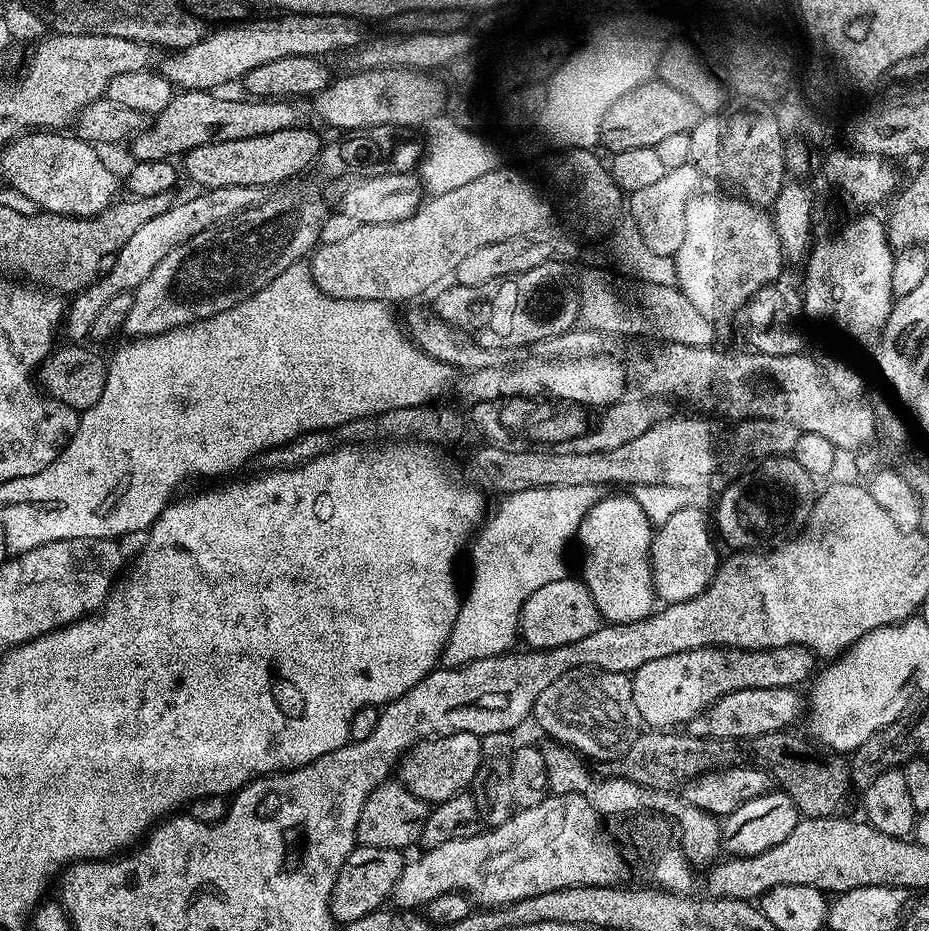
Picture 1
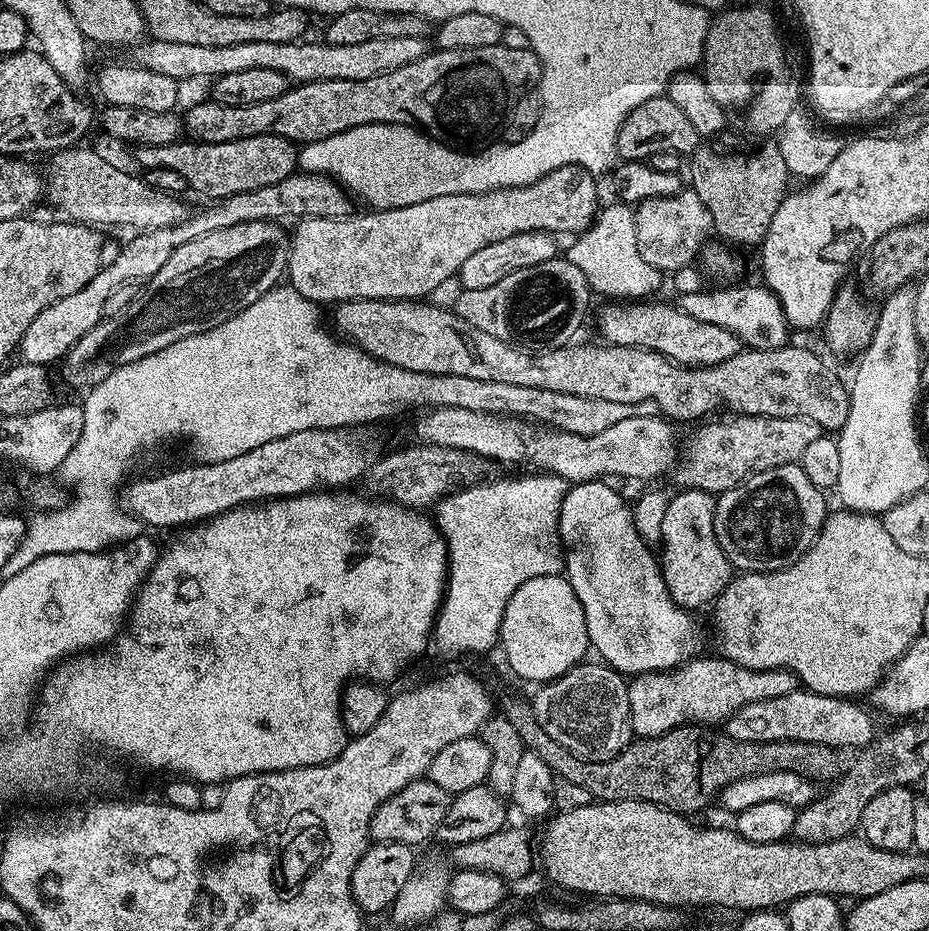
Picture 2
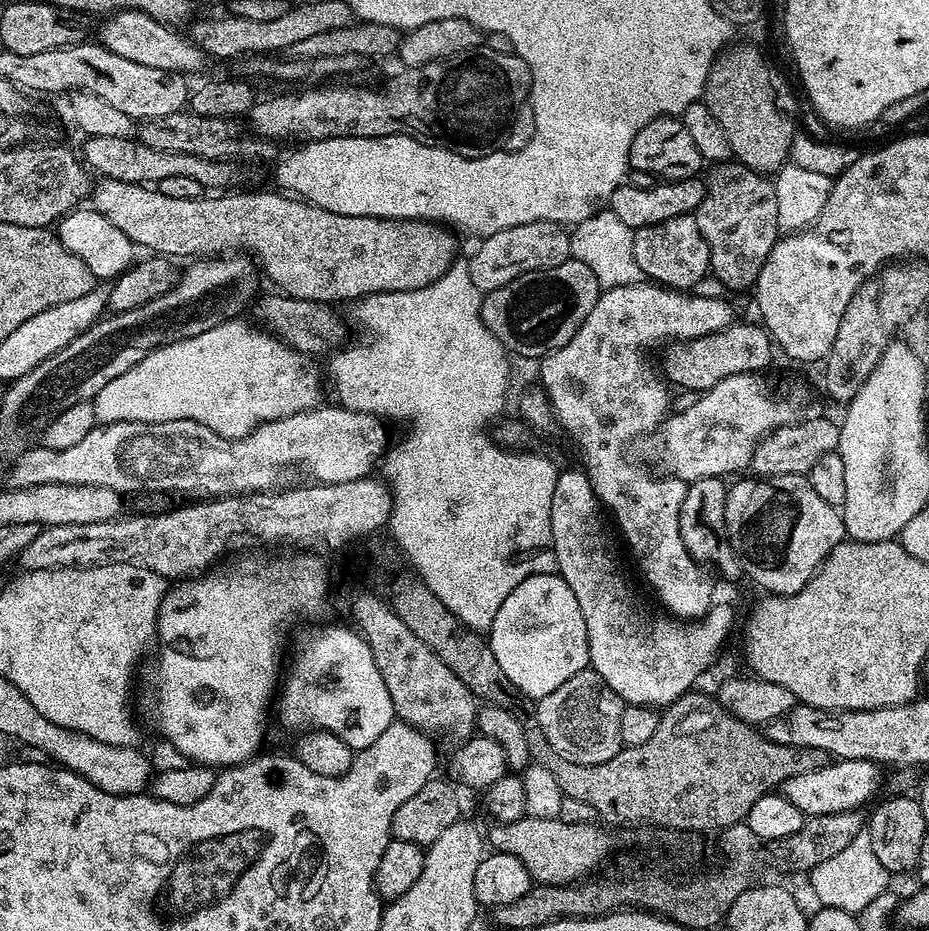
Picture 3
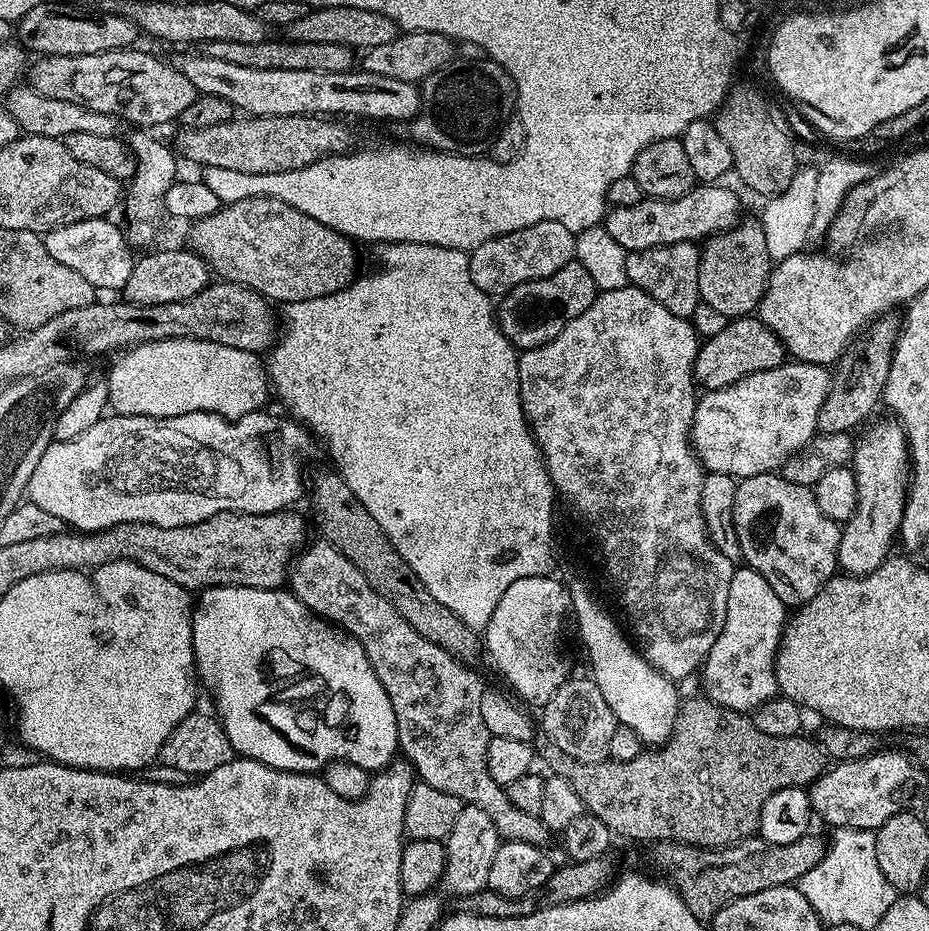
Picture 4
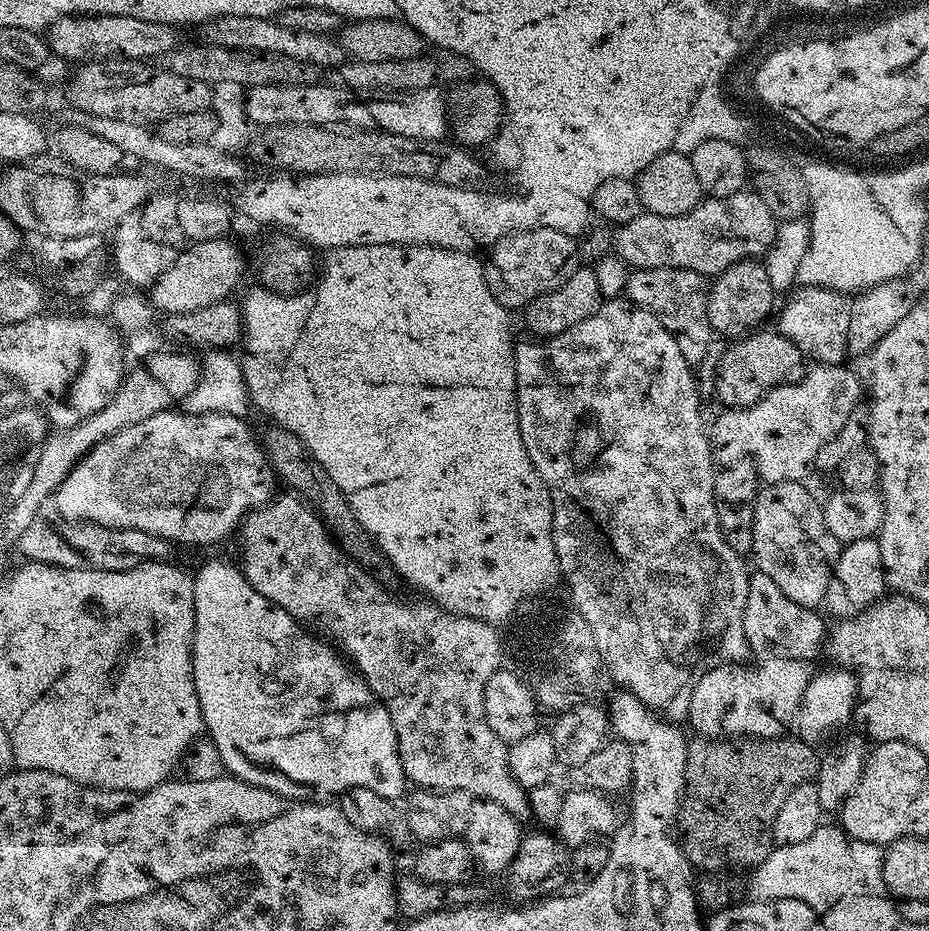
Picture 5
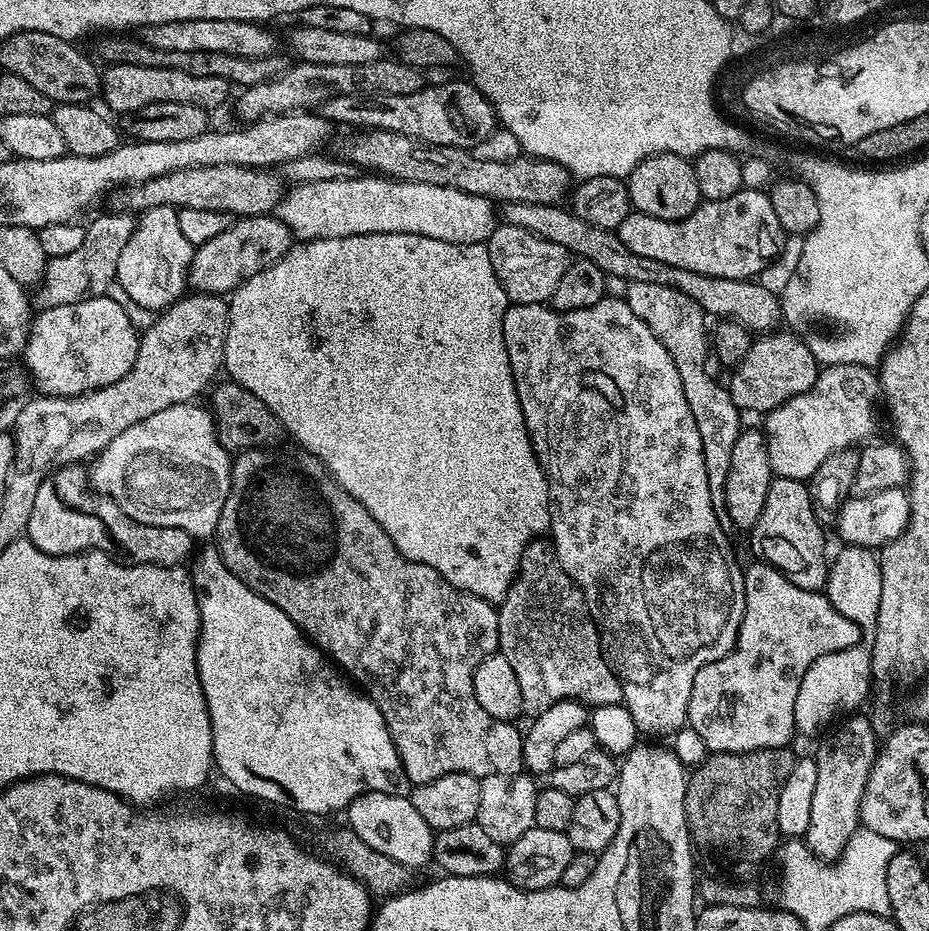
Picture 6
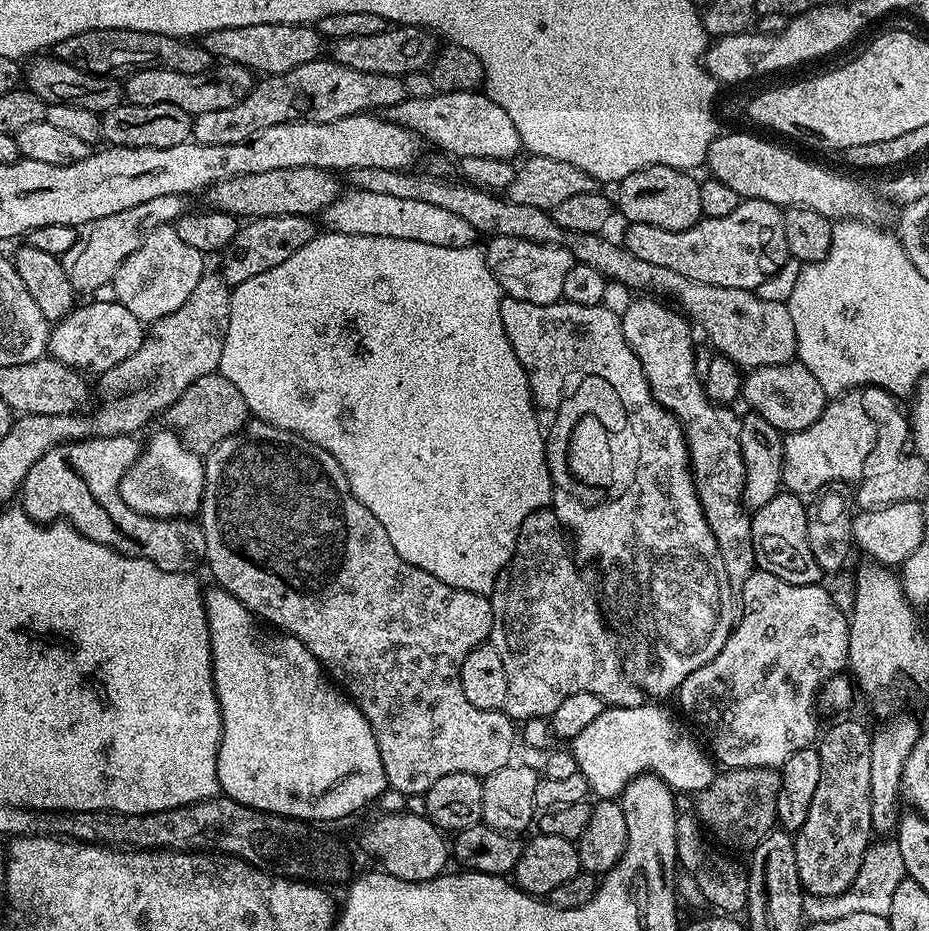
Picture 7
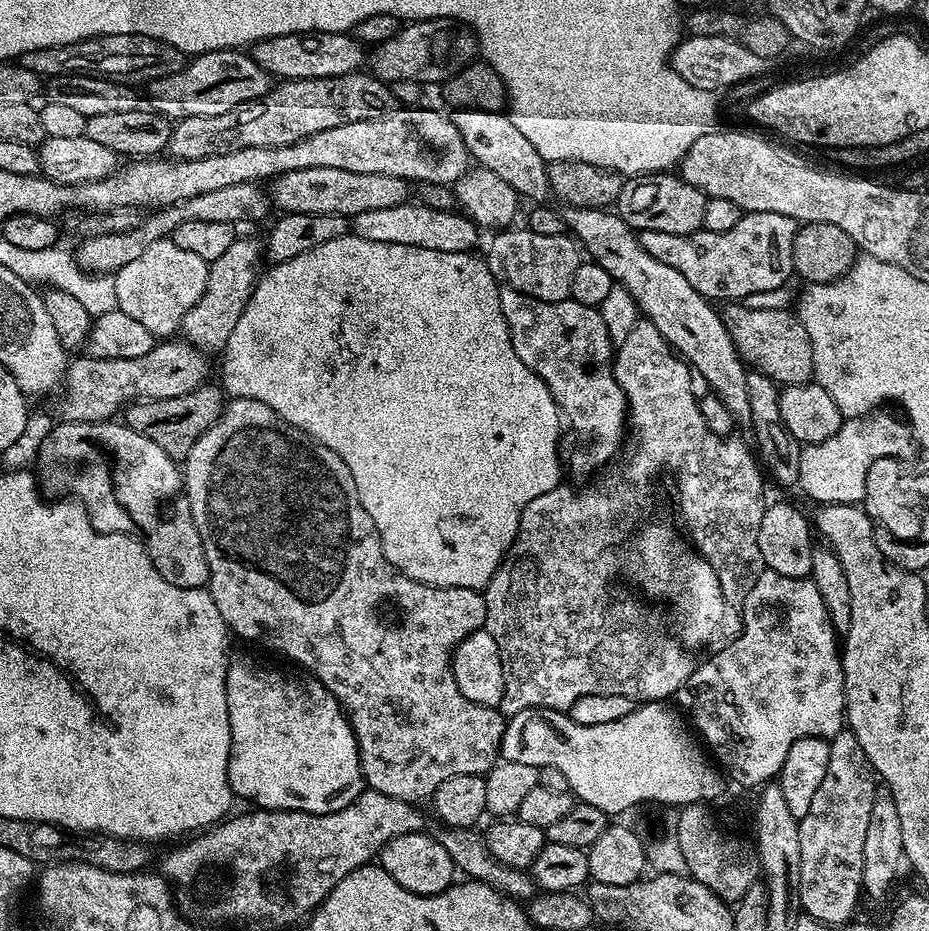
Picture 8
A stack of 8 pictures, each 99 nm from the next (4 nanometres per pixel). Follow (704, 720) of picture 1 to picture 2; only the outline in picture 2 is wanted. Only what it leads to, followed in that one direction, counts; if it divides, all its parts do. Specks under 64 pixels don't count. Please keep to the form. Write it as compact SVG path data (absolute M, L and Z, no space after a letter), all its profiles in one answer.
M797 690L782 694L782 698L766 698L766 702L750 702L750 706L742 706L742 710L723 721L722 730L738 742L810 742L825 744L837 750L859 750L868 747L878 735L875 720L877 717L865 708L852 698L823 696L817 692Z

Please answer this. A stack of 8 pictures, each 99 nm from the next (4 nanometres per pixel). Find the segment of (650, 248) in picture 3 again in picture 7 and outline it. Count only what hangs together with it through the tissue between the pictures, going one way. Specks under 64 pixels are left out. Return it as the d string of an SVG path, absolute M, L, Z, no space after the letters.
M660 298L633 299L629 308L620 316L620 325L624 331L626 342L640 360L653 398L667 412L672 413L684 428L684 437L688 443L688 456L692 460L692 477L696 483L696 493L700 499L702 510L706 514L706 522L718 542L722 562L726 562L726 578L730 578L733 586L742 586L746 582L746 578L750 578L750 574L757 571L758 561L752 537L752 517L749 509L742 503L744 499L744 463L742 462L742 446L740 445L740 416L737 413L732 413L731 407L715 404L713 400L708 399L708 395L704 393L704 381L698 368L696 372L696 348L692 345L693 329L690 327L689 321L679 311L671 312L664 304L667 303Z

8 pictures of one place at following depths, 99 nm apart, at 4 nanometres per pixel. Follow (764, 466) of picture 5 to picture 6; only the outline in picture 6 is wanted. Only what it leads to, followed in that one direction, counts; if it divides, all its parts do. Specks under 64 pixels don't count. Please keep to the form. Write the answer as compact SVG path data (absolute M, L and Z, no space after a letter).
M830 364L827 365L817 375L814 386L810 390L806 390L802 394L792 396L785 404L779 404L774 411L767 413L763 417L762 431L764 437L768 440L768 453L770 454L770 466L776 476L782 478L794 478L795 480L802 480L805 482L811 481L812 475L818 470L818 466L822 466L822 462L826 462L826 458L830 458L835 452L842 452L851 449L853 446L859 445L861 442L869 439L868 431L872 428L872 399L877 399L878 396L878 376L873 369L863 368L861 364Z

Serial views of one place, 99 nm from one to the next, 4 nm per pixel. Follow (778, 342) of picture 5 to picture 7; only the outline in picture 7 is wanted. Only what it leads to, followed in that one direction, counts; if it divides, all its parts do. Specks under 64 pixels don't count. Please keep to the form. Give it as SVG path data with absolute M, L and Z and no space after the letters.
M799 362L751 369L742 380L742 400L782 434L806 430L806 426L818 422L830 403L830 397L822 390L818 378Z

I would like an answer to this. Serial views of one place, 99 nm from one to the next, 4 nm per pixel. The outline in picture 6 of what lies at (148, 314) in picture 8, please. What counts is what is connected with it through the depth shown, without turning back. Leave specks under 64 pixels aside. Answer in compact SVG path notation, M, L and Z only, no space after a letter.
M152 207L141 213L118 260L115 279L134 302L155 312L176 303L185 293L188 268L196 249L183 237L177 214L172 207Z

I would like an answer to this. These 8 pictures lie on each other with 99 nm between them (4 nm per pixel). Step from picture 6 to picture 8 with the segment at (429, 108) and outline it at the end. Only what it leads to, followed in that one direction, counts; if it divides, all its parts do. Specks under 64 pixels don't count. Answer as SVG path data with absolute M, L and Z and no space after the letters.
M461 108L455 113L456 129L462 134L462 142L466 142L469 157L479 167L494 170L498 178L503 178L514 186L516 195L528 202L544 202L549 199L548 164L530 146L526 134L514 126L511 115L503 111L487 112L477 108Z

